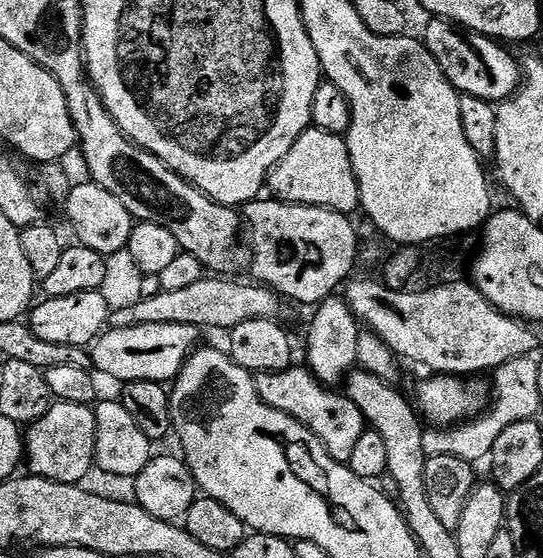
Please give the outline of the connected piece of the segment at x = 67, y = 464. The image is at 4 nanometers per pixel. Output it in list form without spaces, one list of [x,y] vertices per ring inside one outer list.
[[[53,400],[52,405],[40,419],[27,426],[24,439],[24,452],[26,454],[26,469],[33,477],[45,477],[58,483],[67,485],[81,484],[88,472],[93,472],[96,460],[96,410],[91,405],[66,403]]]

